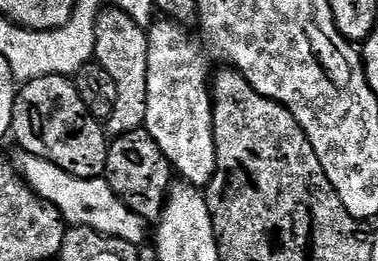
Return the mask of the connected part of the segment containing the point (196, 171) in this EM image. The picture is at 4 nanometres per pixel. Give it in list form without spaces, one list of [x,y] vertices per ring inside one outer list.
[[[158,20],[148,30],[148,100],[150,116],[144,127],[170,161],[171,167],[183,174],[185,181],[195,188],[209,187],[218,170],[214,143],[214,103],[212,101],[212,69],[202,50],[190,39],[191,31],[169,20]]]

